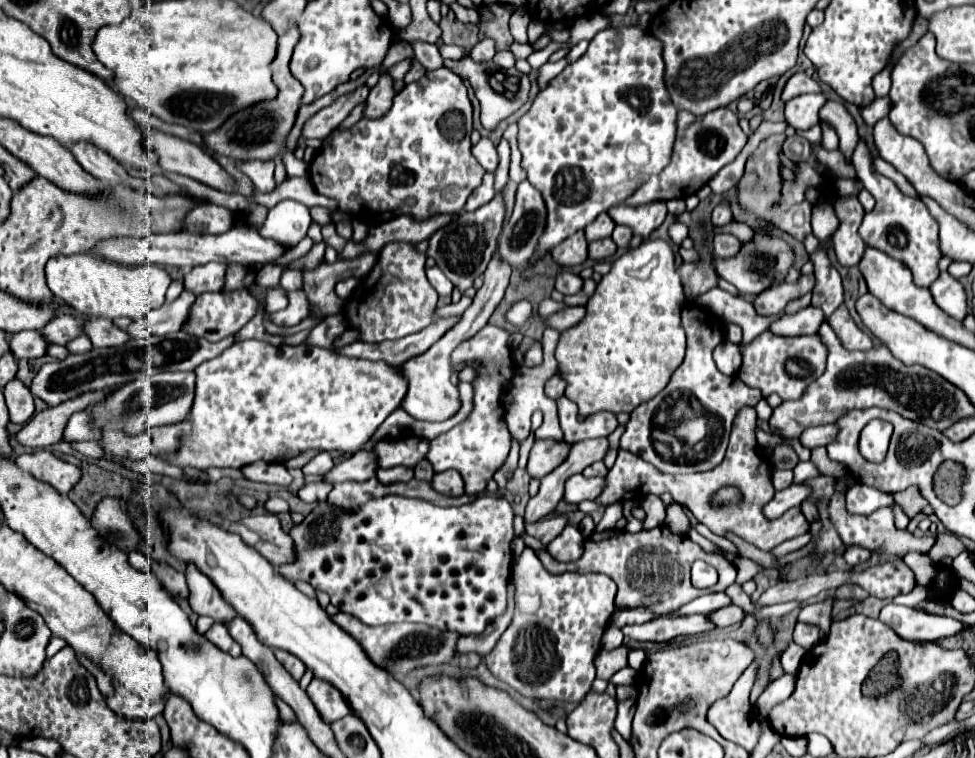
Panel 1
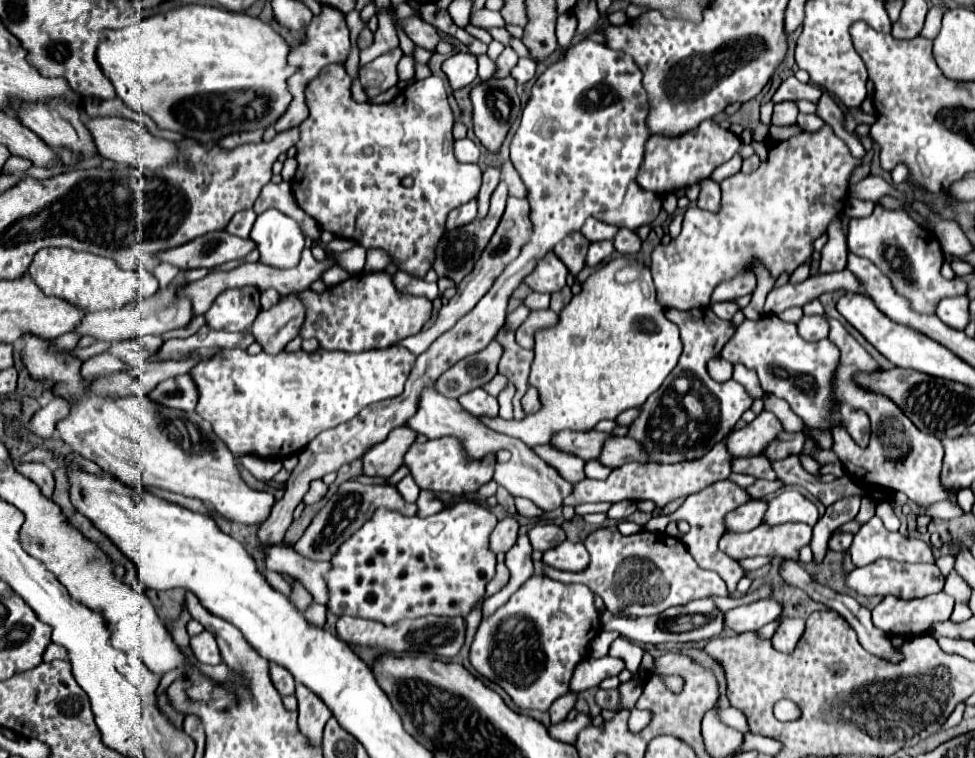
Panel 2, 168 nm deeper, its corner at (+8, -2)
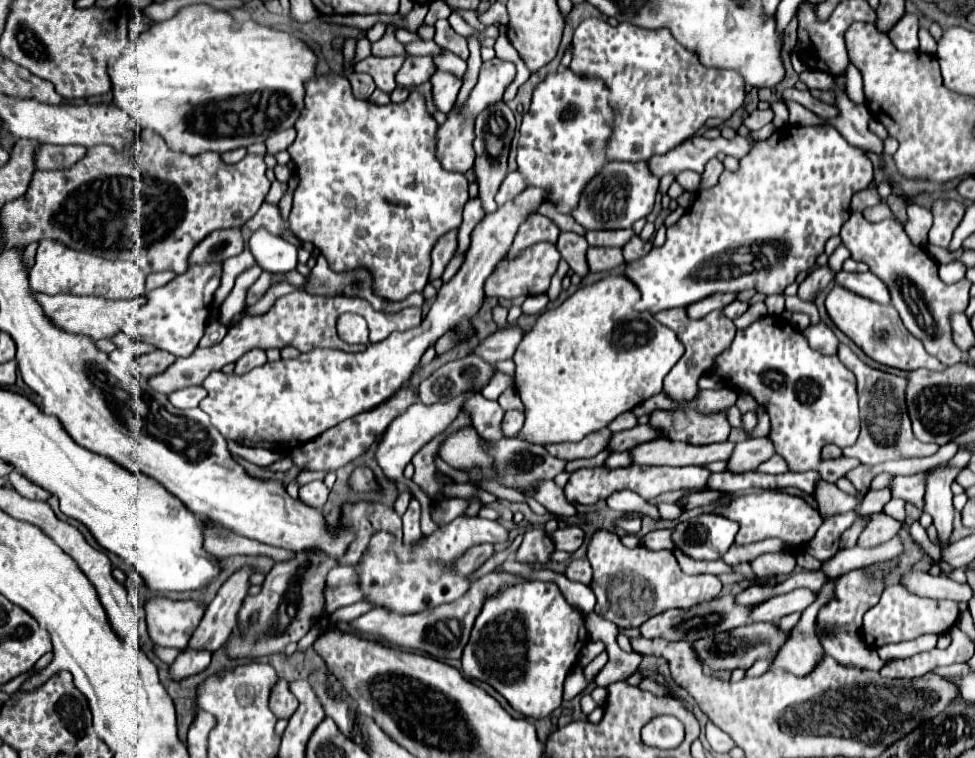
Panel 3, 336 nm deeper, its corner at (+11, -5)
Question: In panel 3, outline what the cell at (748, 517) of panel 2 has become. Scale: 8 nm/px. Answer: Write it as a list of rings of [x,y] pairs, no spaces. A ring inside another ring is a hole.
[[[700,515],[696,519],[678,523],[674,527],[674,543],[676,549],[682,549],[686,555],[694,557],[694,559],[720,559],[728,547],[734,543],[734,537],[738,533],[740,525],[724,515]]]

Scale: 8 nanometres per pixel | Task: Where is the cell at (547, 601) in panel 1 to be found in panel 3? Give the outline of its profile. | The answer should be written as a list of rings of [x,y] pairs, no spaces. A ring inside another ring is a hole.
[[[526,581],[510,587],[496,599],[488,599],[476,617],[472,635],[462,653],[462,673],[468,679],[478,679],[492,685],[514,711],[542,719],[562,705],[562,683],[568,671],[576,665],[584,645],[588,645],[588,631],[584,615],[576,611],[566,597],[560,593],[556,583],[548,581]]]

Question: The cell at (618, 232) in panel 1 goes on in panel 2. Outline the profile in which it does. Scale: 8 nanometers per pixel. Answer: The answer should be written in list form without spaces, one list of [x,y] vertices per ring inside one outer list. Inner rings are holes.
[[[621,228],[619,234],[615,236],[615,250],[623,256],[631,256],[631,254],[637,254],[639,248],[641,248],[641,238],[635,230],[629,230],[629,228]]]

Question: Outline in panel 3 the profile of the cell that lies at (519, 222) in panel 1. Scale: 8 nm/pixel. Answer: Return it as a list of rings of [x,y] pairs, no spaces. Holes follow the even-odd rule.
[[[532,213],[522,221],[522,225],[520,225],[516,237],[514,237],[514,243],[512,243],[512,247],[510,247],[510,251],[506,253],[504,259],[516,259],[524,249],[528,249],[528,247],[532,247],[540,241],[556,243],[558,233],[560,233],[560,229],[556,227],[554,221],[550,221],[544,215]]]

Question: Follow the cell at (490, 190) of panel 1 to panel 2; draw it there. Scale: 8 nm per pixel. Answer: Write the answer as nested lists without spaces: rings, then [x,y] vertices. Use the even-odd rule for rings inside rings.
[[[471,200],[467,204],[463,204],[461,208],[455,208],[449,216],[447,216],[447,224],[445,224],[445,232],[449,232],[451,228],[459,228],[463,224],[469,224],[471,220],[475,220],[477,216],[477,202]]]

